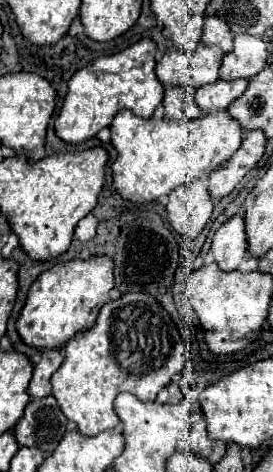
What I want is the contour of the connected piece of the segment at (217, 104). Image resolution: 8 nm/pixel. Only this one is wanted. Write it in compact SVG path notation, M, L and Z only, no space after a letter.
M217 79L215 85L205 85L197 89L195 101L203 111L219 111L227 109L233 99L237 99L247 87L247 81L221 81Z

